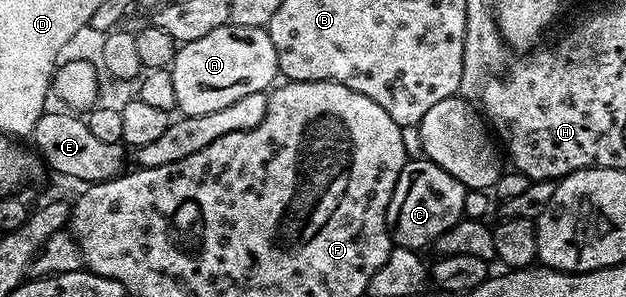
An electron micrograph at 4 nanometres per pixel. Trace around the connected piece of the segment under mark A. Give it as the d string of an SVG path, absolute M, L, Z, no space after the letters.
M229 22L203 38L179 45L170 71L178 94L176 108L183 115L214 114L214 110L231 106L246 94L268 92L278 80L278 58L265 29Z

